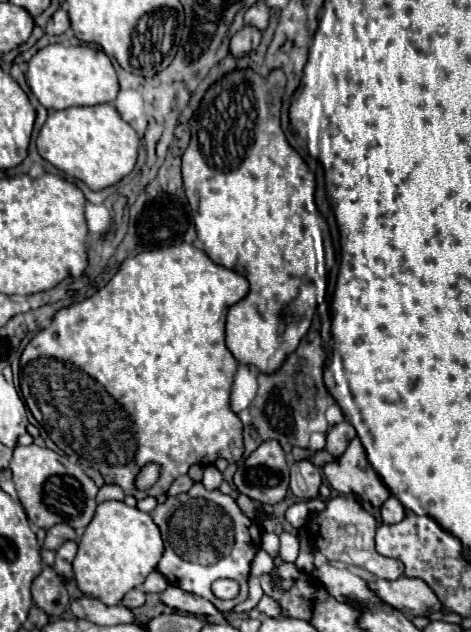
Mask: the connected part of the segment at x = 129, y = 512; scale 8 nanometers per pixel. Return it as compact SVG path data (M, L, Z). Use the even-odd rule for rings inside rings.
M102 502L78 542L78 554L72 564L74 580L84 596L114 606L120 604L126 592L142 586L146 576L156 570L162 552L164 542L150 514L130 508L124 502Z

